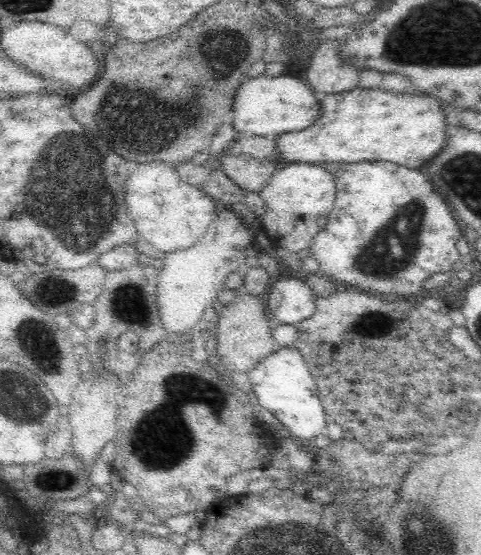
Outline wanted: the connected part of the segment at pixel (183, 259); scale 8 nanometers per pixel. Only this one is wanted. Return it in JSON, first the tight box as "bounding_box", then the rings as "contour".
{"bounding_box":[157,207,254,334],"contour":[[[229,207],[216,216],[207,231],[193,247],[177,249],[167,253],[158,271],[157,277],[157,310],[159,320],[167,334],[187,334],[193,331],[199,319],[216,298],[227,289],[225,281],[234,272],[242,271],[246,256],[245,247],[251,245],[254,231],[246,223],[241,222],[242,216],[235,215]]]}

